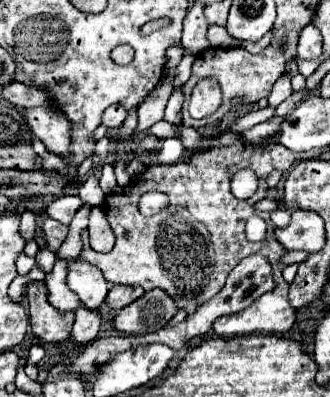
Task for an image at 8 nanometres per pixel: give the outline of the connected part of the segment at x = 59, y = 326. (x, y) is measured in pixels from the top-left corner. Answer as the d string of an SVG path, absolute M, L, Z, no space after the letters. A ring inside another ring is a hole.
M32 282L26 286L24 296L28 298L28 318L32 332L50 344L58 344L68 340L70 328L74 324L74 316L62 316L58 310L52 310L46 302L46 286L42 282Z

